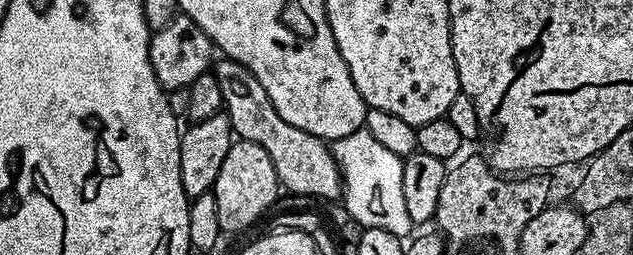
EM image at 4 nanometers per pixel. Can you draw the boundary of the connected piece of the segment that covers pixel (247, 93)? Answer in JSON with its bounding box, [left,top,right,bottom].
[213,59,343,201]

